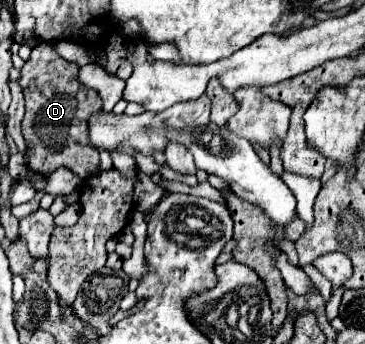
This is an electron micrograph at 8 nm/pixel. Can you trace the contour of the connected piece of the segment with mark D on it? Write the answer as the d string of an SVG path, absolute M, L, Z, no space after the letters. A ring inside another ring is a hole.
M49 43L33 47L31 57L21 67L19 85L25 93L23 137L27 141L27 165L51 175L57 167L69 167L79 177L91 177L99 169L99 153L89 149L87 119L95 109L101 109L101 97L95 89L79 81L79 67L65 61Z

